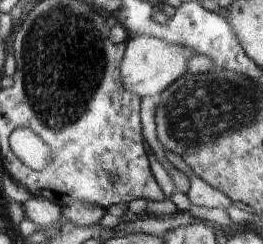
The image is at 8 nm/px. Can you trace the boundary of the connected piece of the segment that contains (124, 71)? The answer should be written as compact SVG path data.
M130 36L126 41L126 49L120 64L122 87L140 99L146 96L157 99L179 77L188 72L188 60L195 56L189 49L167 44L161 39L148 36Z

